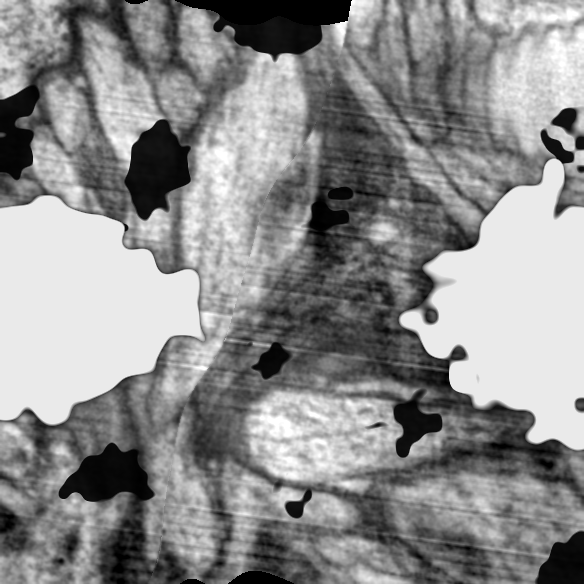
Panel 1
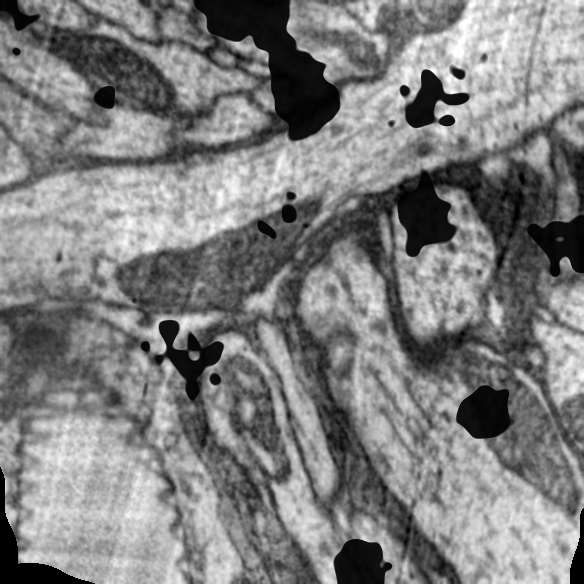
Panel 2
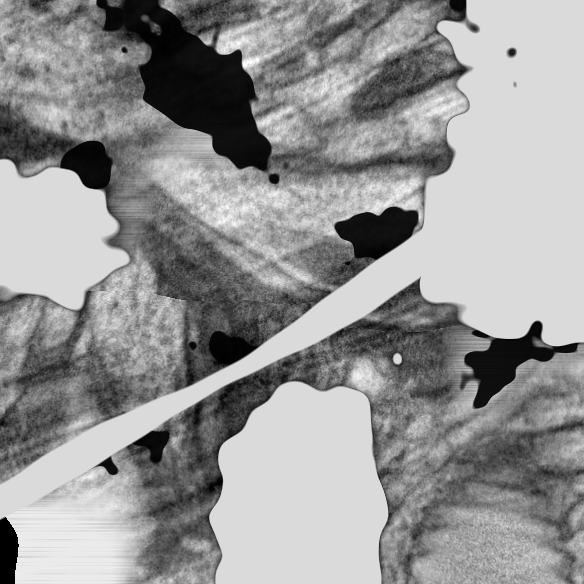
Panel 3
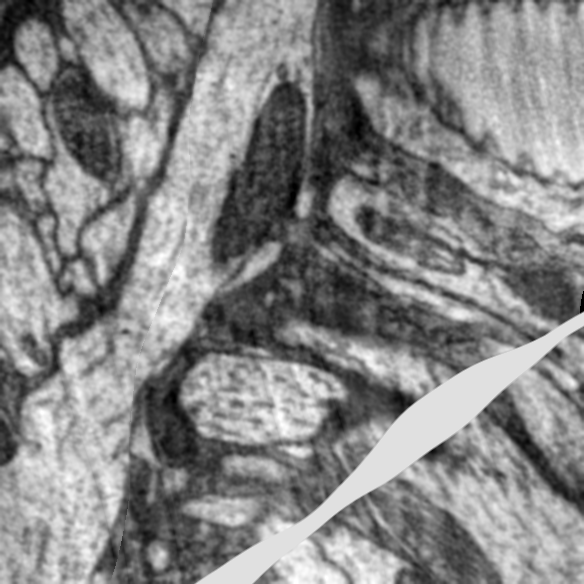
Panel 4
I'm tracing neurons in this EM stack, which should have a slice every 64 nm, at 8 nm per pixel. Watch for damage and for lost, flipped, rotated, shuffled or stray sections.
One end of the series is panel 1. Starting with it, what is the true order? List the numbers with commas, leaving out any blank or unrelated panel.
1, 3, 4, 2

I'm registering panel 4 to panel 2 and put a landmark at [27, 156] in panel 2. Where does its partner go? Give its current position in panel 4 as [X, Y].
[191, 27]

